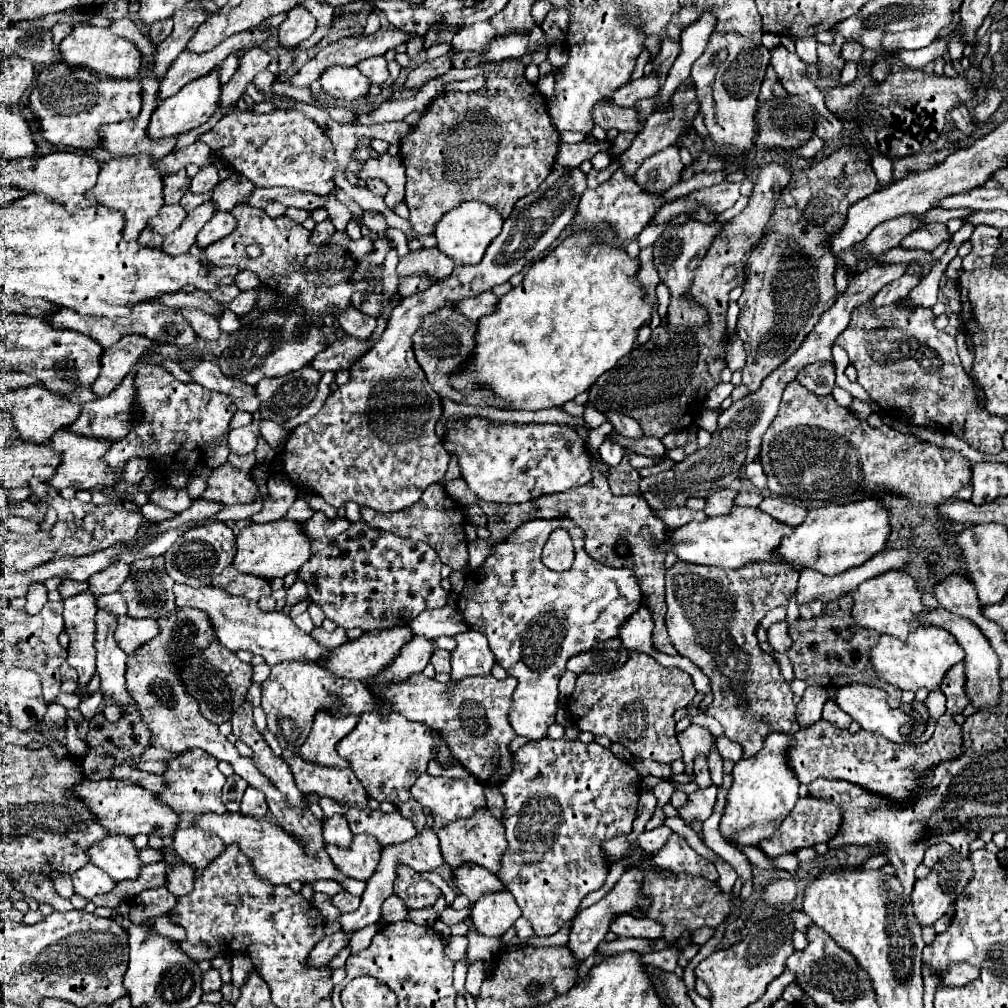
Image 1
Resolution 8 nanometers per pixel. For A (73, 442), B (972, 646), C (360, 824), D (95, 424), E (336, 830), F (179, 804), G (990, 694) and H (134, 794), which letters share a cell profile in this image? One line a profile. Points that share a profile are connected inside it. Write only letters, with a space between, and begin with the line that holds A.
A
B G
C
D
E
F
H

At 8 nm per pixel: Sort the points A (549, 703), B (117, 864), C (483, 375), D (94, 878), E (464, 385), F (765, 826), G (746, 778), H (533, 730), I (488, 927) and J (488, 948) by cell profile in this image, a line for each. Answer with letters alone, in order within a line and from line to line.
A H
B
C E
D
F G
I
J

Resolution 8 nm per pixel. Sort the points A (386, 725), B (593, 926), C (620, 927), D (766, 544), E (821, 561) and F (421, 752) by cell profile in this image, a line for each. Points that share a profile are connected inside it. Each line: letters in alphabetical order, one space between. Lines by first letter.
A F
B
C
D
E

